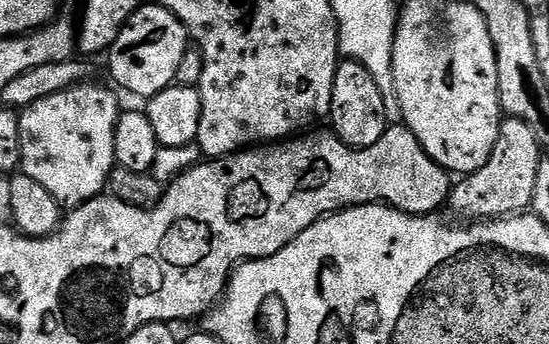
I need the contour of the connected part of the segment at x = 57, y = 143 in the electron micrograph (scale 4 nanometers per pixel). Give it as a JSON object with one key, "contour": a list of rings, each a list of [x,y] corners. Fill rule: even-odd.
{"contour":[[[94,81],[78,83],[66,91],[51,93],[43,101],[20,112],[20,170],[39,181],[62,208],[72,209],[106,190],[115,157],[115,125],[119,114],[117,99]]]}

